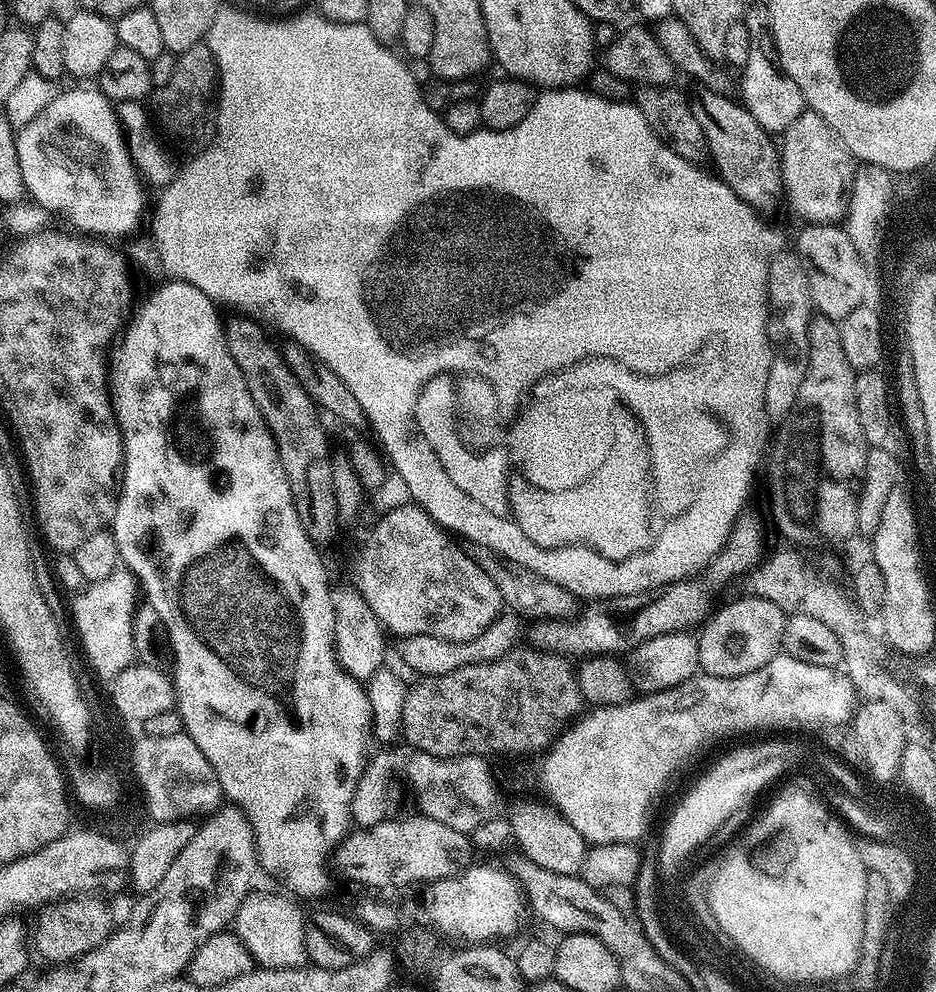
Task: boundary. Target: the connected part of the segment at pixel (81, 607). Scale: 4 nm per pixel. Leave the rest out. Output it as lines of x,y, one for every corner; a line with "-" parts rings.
117,570
114,574
110,574
110,578
93,580
83,592
75,593
76,601
72,604
72,616
76,619
76,632
80,635
80,644
84,647
84,652
88,655
93,670
105,680
111,680
124,668
128,668
134,663
136,651
132,641
132,615
138,606
136,592
138,596
136,577
127,570

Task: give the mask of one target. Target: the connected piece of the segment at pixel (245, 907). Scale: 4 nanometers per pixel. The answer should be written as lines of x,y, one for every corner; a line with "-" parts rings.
253,891
236,914
234,934
246,946
253,961
262,968
298,968
308,960
306,916
304,920
304,912
296,905
299,903
295,899
284,896

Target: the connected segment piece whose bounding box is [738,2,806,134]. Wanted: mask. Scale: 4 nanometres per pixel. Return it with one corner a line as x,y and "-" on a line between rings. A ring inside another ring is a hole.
753,2
746,10
742,21
746,26
746,34
750,34
750,58
739,73
738,88
744,94
742,102
748,107
750,114
770,134
783,134
792,122
806,109
802,90
798,90
798,82
784,73
776,59
776,43
774,42
774,26
770,22
770,10
767,3

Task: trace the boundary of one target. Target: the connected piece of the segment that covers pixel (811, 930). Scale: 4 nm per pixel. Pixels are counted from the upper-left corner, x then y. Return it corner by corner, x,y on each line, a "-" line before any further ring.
804,790
778,797
745,830
744,840
725,854
724,861
710,876
716,881
712,908
716,908
720,924
752,956
757,956
760,964
780,972
780,976
836,976
836,972
844,972
858,962
866,935
864,903
868,900
868,876
864,873
864,860
841,817
831,816
827,806
815,798

